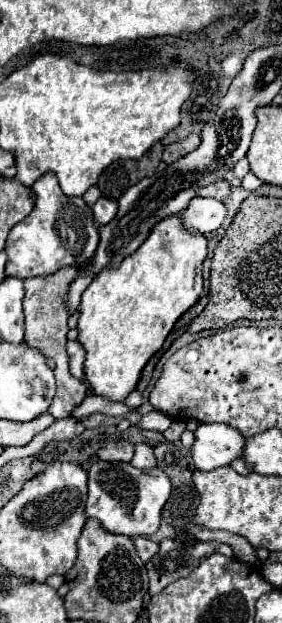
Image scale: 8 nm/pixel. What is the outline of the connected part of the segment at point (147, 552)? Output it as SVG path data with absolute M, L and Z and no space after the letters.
M135 538L135 546L137 546L137 554L139 554L139 558L143 562L149 562L155 556L155 552L159 552L157 550L159 544L157 542L151 542L147 538Z

